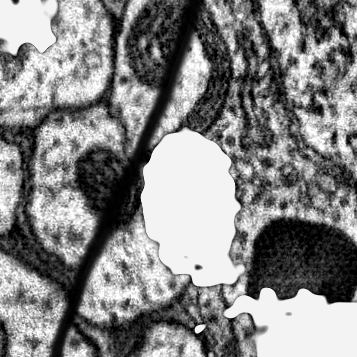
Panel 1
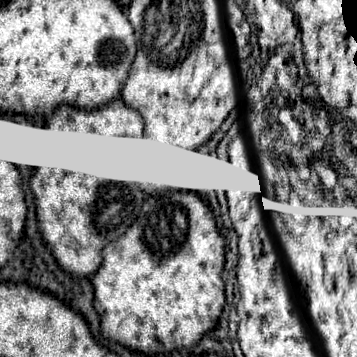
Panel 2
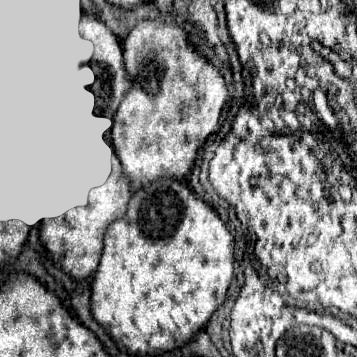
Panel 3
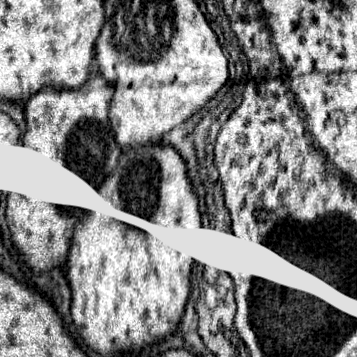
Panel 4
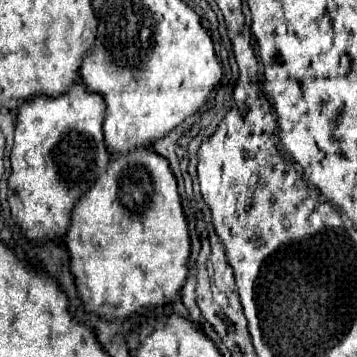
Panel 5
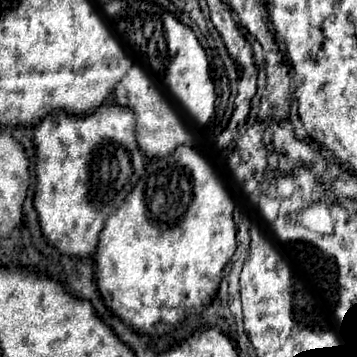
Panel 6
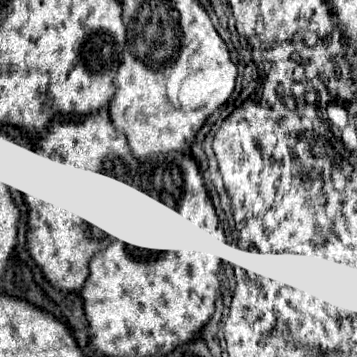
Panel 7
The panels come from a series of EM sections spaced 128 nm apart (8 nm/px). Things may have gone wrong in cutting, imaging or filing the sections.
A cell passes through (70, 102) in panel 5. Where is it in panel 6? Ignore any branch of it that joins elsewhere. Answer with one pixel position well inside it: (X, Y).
(86, 165)

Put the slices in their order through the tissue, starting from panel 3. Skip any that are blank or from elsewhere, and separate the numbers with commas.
3, 7, 2, 6, 1, 4, 5

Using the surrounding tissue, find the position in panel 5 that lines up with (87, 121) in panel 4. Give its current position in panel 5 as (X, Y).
(82, 138)

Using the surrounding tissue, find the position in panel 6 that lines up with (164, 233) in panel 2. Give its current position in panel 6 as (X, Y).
(173, 201)

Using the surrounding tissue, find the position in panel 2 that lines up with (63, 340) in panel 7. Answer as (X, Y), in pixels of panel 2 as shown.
(78, 329)

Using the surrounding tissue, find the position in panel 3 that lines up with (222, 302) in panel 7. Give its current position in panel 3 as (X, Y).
(225, 293)

